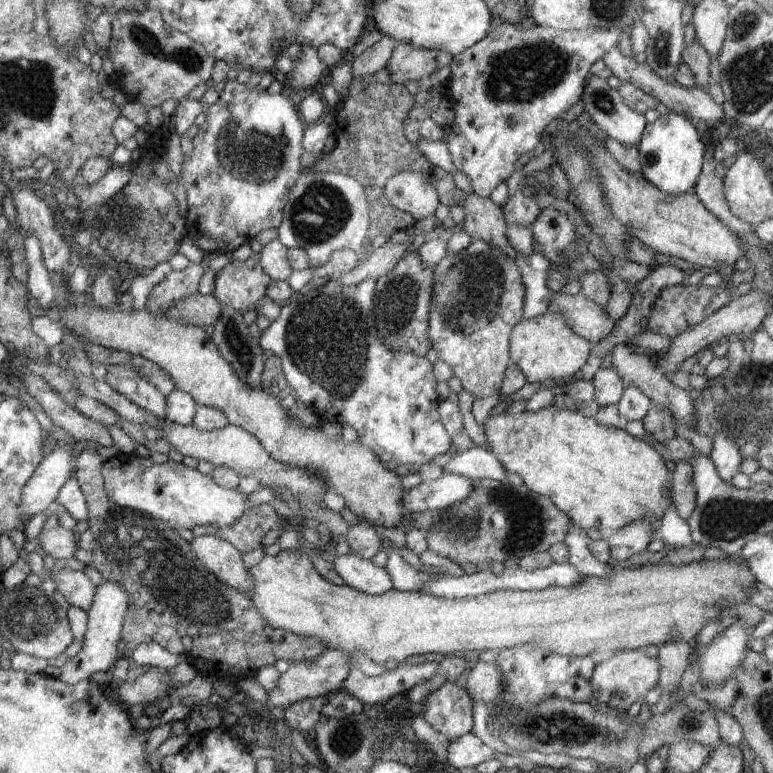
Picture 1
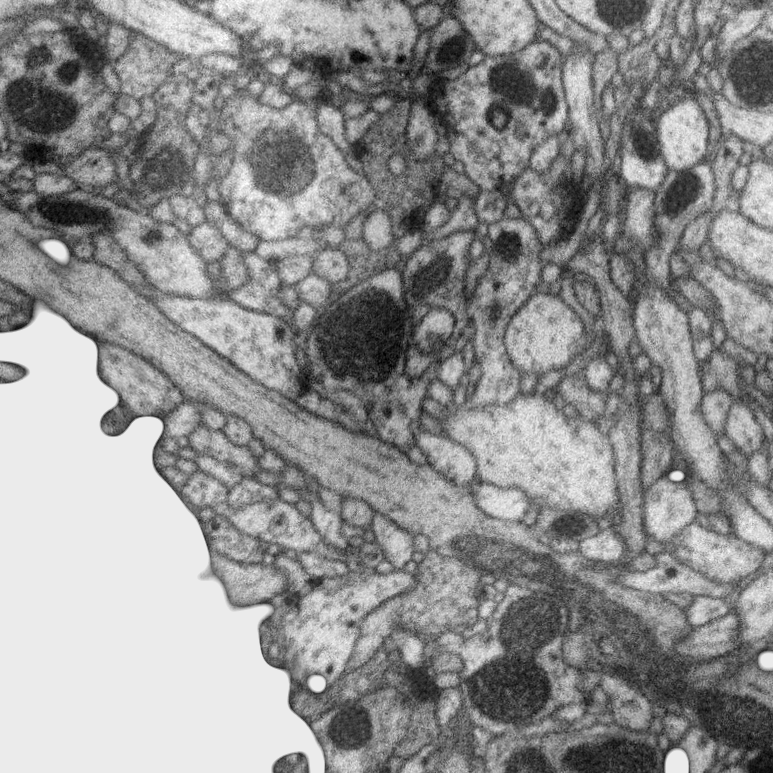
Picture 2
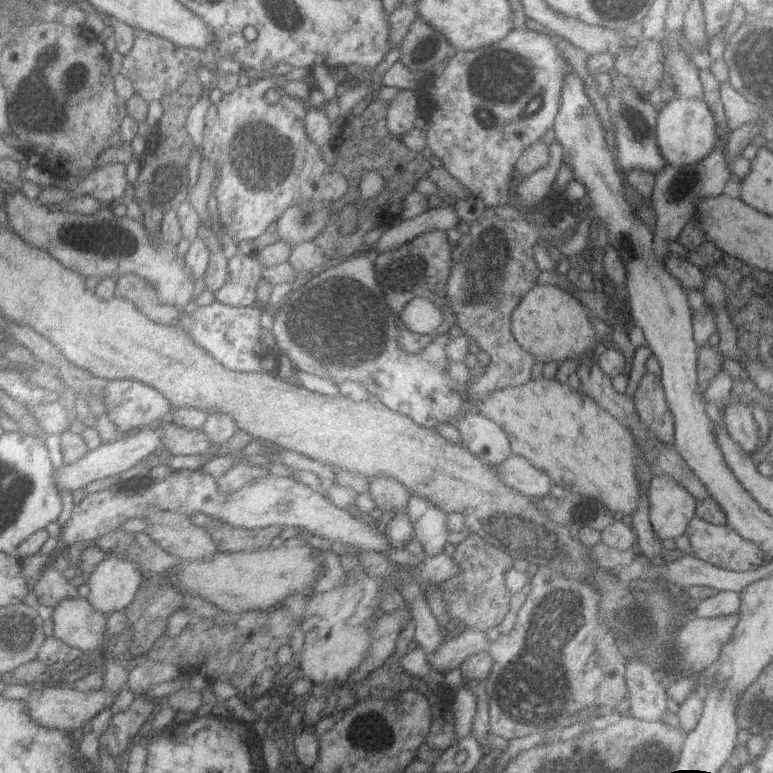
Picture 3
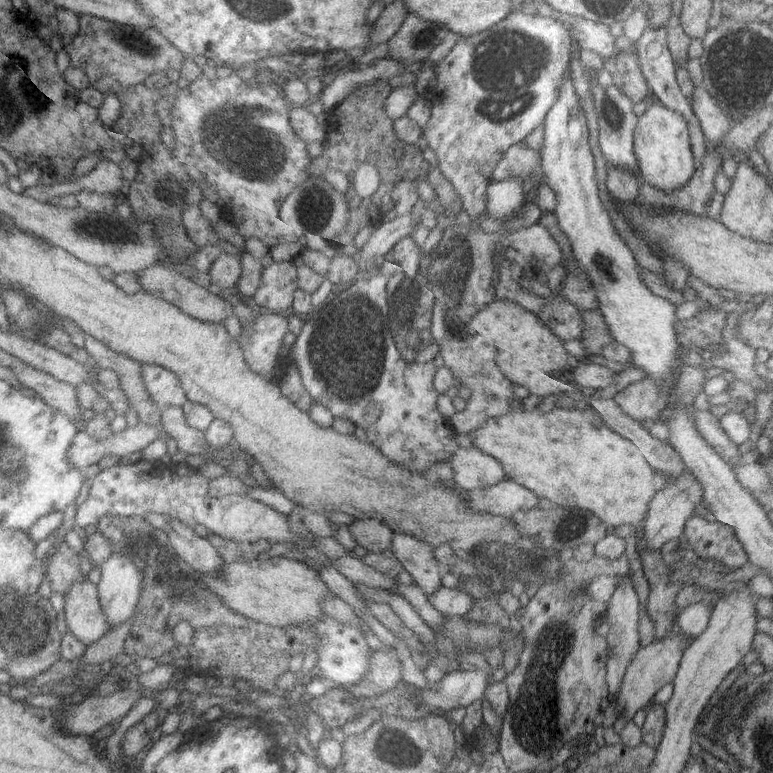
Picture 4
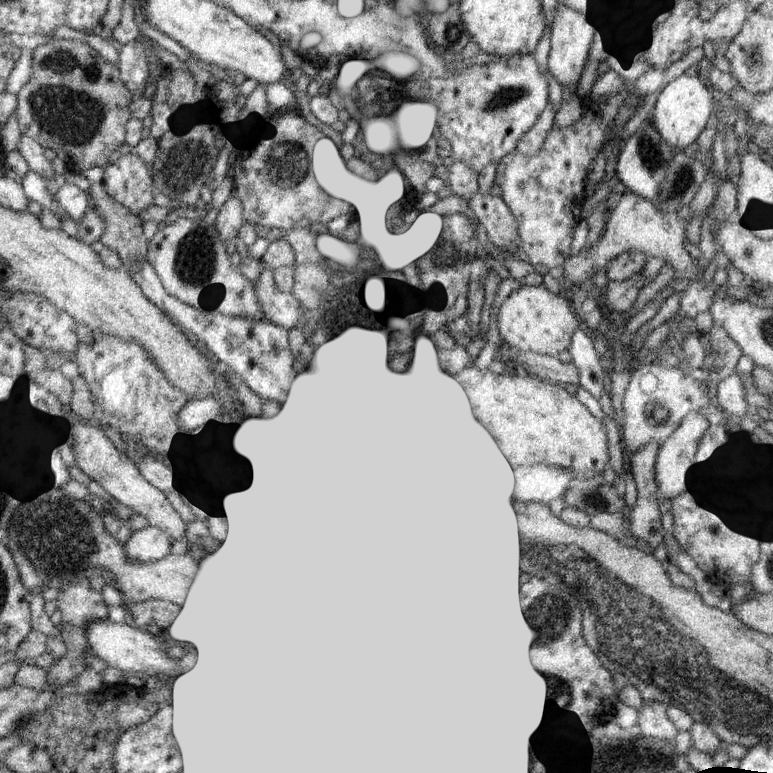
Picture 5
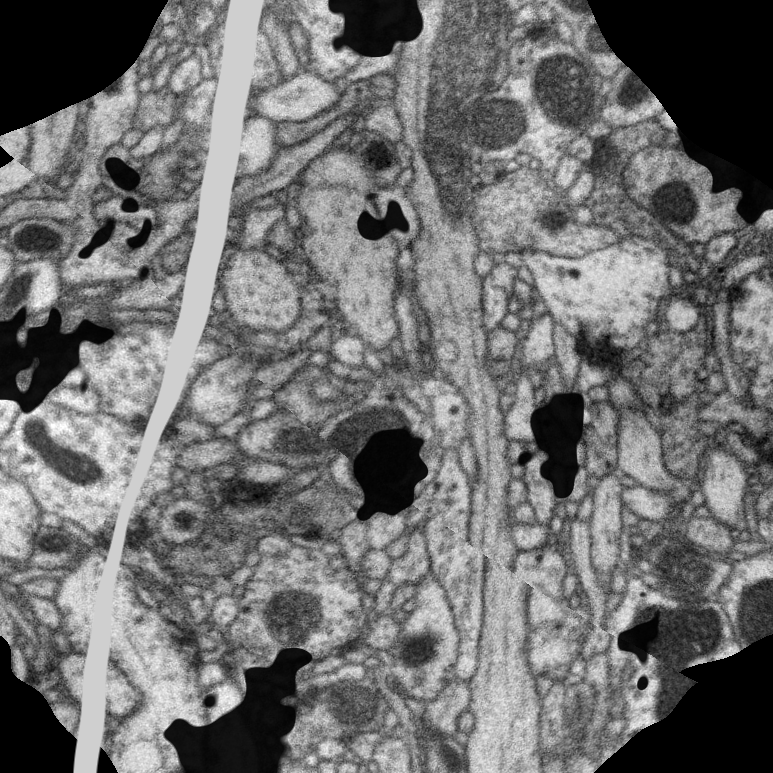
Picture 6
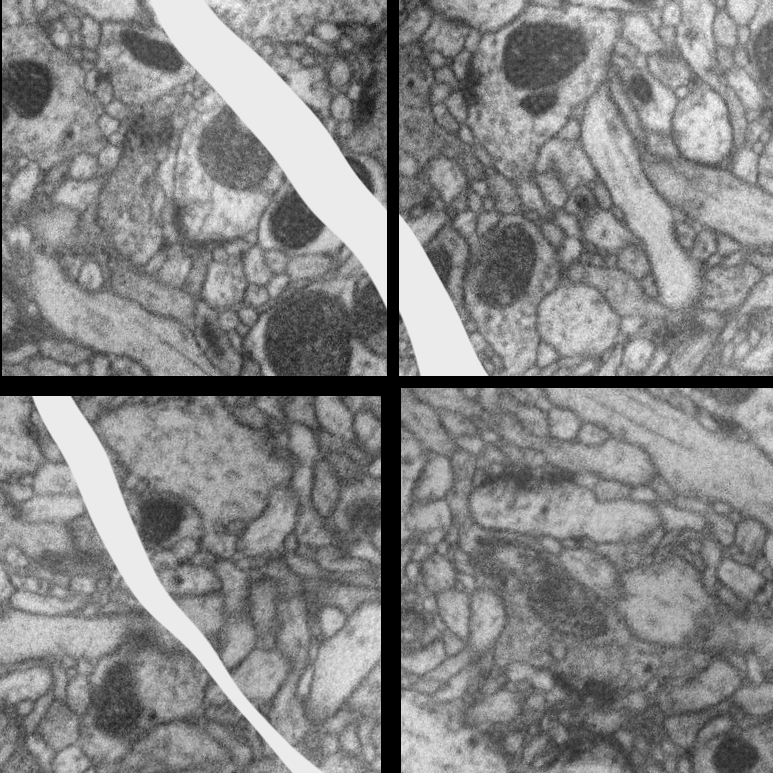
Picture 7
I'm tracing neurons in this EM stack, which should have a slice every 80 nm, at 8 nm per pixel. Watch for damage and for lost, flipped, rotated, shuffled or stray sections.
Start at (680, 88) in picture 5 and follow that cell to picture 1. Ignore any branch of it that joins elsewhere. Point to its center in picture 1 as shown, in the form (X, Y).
(672, 152)

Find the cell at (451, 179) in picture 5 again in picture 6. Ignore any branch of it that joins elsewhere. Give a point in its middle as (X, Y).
(204, 454)

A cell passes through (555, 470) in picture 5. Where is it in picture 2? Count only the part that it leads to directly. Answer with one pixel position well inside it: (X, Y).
(509, 505)

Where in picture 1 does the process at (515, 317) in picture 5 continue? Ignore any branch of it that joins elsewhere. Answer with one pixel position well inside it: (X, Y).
(546, 347)

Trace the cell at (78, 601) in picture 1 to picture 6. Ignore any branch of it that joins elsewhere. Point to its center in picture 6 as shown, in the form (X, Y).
(724, 481)

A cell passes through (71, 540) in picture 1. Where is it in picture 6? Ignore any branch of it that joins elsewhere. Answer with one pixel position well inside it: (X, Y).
(705, 531)

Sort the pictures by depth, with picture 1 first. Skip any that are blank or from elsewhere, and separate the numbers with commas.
1, 7, 4, 3, 2, 6, 5

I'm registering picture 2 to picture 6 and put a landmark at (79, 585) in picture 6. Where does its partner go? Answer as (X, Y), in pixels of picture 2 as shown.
(413, 34)

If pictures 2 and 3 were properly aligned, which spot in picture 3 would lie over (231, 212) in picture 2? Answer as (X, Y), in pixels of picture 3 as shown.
(222, 212)

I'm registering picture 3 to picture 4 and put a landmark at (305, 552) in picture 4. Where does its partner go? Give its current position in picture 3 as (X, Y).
(326, 526)

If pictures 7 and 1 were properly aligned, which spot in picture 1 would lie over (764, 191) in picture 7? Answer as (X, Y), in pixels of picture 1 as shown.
(732, 216)

